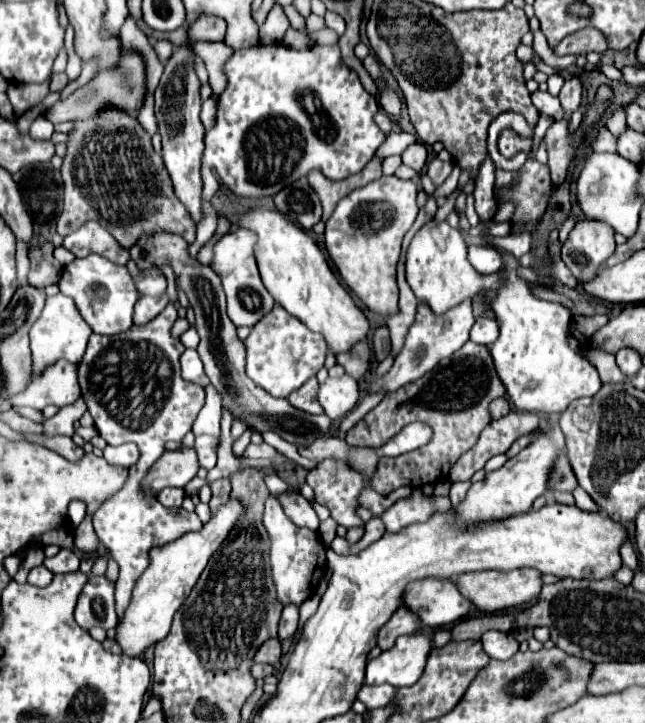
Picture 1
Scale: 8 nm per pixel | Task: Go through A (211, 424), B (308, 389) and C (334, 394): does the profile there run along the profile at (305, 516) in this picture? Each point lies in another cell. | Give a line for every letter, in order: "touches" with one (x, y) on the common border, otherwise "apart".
A: apart
B: apart
C: apart

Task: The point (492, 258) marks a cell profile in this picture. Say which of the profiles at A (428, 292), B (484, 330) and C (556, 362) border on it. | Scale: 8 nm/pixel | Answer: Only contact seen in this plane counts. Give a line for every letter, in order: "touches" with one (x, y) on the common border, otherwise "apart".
A: touches (475, 268)
B: apart
C: touches (504, 263)

